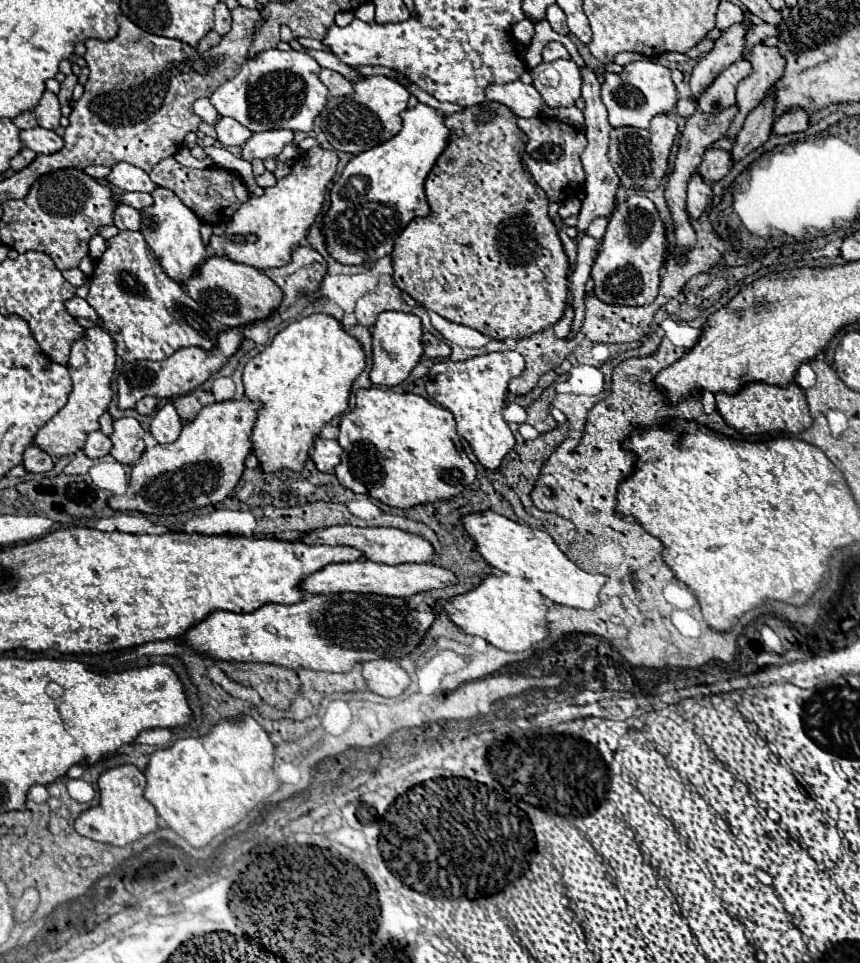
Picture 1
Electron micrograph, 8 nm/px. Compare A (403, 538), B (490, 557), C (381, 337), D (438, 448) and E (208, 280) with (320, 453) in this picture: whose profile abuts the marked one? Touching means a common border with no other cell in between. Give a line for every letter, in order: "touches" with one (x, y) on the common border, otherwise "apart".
A: apart
B: apart
C: apart
D: touches (340, 454)
E: apart

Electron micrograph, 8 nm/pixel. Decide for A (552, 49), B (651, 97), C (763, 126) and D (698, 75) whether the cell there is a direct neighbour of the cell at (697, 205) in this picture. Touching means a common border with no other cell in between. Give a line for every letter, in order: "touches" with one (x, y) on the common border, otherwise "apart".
A: apart
B: apart
C: apart
D: apart

